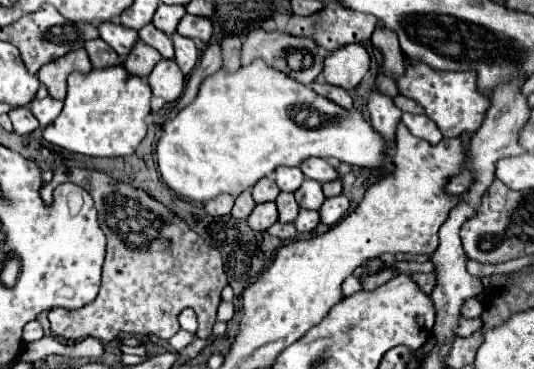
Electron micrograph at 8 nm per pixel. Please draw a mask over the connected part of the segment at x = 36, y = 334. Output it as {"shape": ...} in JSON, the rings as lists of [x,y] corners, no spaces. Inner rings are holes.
{"shape":[[[32,320],[24,326],[24,342],[34,342],[34,340],[40,340],[44,336],[42,332],[42,326],[38,320]]]}

